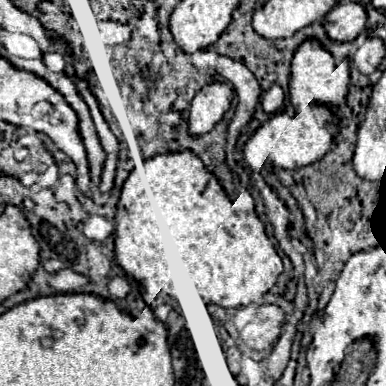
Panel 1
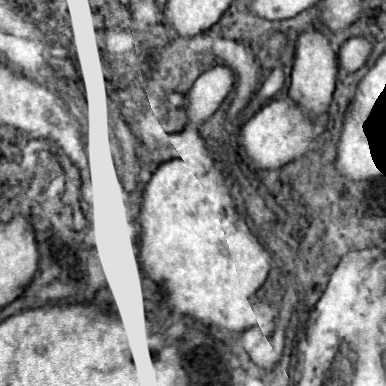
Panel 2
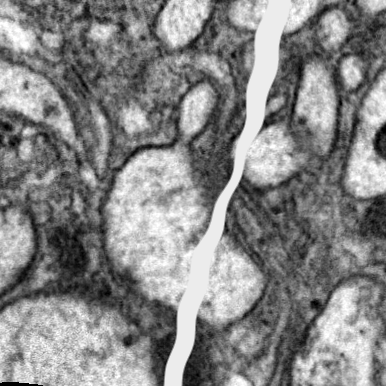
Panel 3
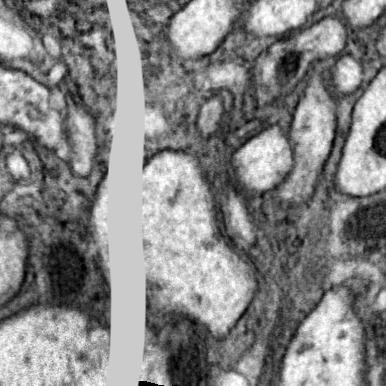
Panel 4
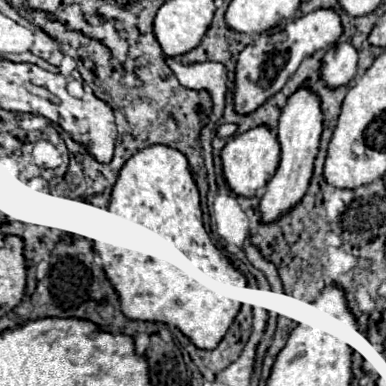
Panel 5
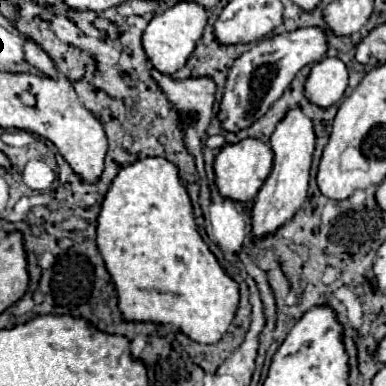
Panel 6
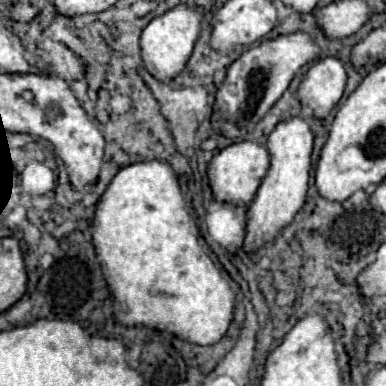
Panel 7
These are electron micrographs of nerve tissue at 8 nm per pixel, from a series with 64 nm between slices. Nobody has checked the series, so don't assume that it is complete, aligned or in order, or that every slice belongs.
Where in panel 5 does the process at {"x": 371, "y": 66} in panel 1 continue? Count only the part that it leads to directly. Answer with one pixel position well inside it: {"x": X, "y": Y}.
{"x": 341, "y": 63}

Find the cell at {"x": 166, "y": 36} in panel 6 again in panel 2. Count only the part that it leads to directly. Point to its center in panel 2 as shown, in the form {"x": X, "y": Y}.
{"x": 199, "y": 2}

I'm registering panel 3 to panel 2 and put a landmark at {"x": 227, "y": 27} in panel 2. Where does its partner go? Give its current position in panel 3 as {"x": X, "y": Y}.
{"x": 211, "y": 38}

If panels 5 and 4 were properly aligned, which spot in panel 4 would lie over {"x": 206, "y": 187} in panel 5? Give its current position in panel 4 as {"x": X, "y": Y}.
{"x": 214, "y": 190}

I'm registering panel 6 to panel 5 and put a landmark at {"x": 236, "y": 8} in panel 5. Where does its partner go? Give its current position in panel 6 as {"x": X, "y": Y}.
{"x": 232, "y": 15}

